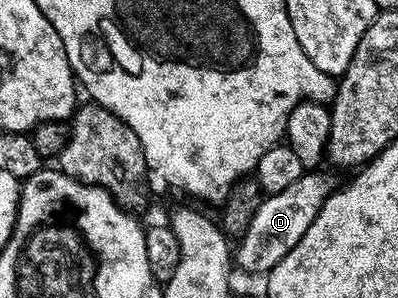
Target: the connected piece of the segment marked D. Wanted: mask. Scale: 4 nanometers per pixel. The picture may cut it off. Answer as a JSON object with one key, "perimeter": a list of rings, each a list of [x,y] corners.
{"perimeter":[[[309,169],[294,181],[287,185],[287,189],[279,189],[279,193],[265,195],[262,198],[259,209],[251,217],[251,225],[247,225],[245,232],[239,236],[238,245],[235,247],[235,263],[245,271],[262,271],[268,273],[273,270],[299,241],[303,241],[303,233],[311,229],[311,221],[319,217],[319,209],[334,191],[338,190],[339,182],[333,175],[324,175],[324,170]]]}

